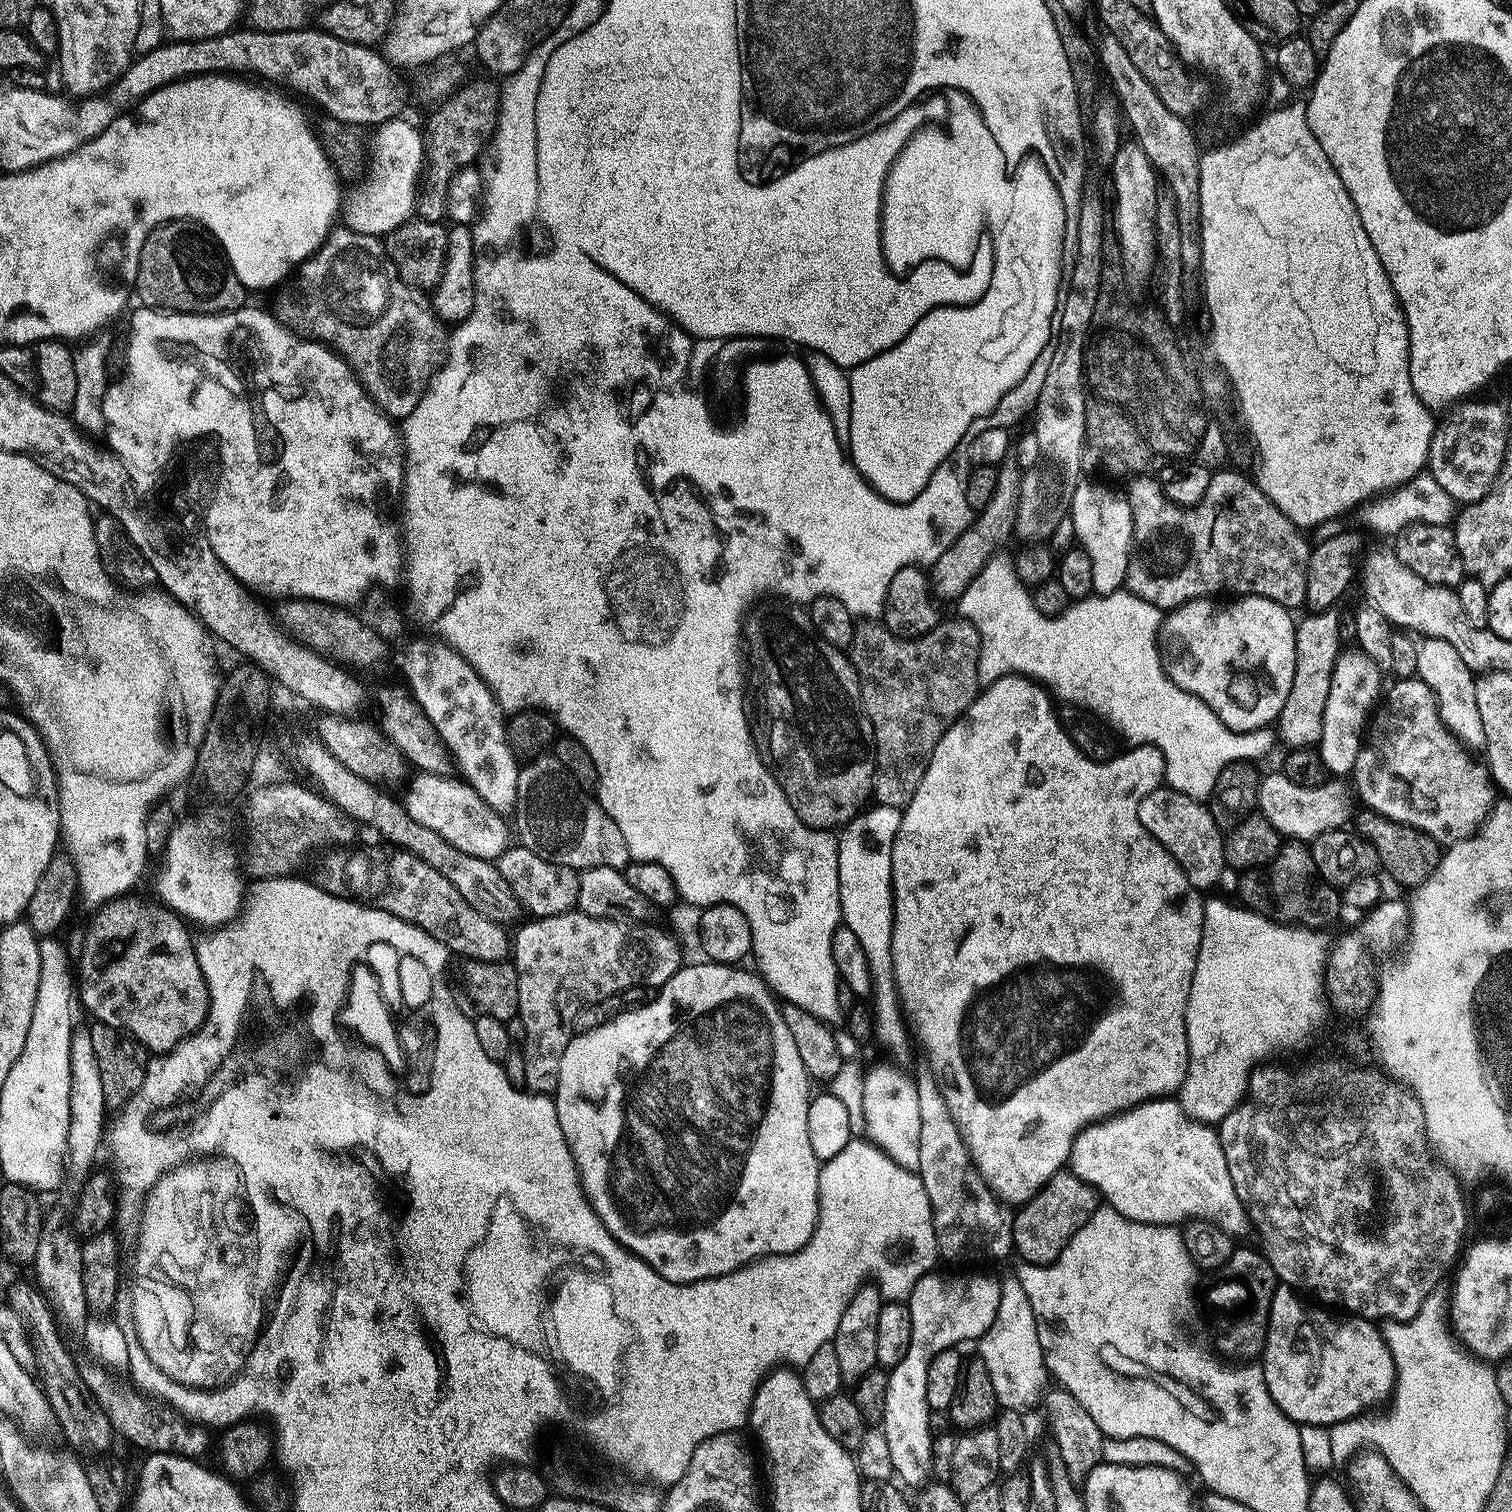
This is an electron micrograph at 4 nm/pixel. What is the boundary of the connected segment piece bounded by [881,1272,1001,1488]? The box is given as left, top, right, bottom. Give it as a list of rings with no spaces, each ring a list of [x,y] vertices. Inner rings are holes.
[[[931,1272],[915,1284],[907,1301],[911,1314],[910,1347],[906,1357],[889,1369],[882,1431],[889,1443],[893,1473],[913,1488],[923,1485],[932,1473],[931,1408],[926,1397],[929,1363],[942,1350],[960,1342],[977,1341],[997,1316],[1001,1281],[988,1274],[938,1274]]]

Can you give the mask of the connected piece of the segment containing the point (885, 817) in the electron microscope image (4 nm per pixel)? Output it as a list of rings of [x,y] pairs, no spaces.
[[[889,804],[873,806],[845,825],[837,841],[840,912],[843,925],[857,935],[867,964],[893,964],[893,839],[901,826],[903,811]]]

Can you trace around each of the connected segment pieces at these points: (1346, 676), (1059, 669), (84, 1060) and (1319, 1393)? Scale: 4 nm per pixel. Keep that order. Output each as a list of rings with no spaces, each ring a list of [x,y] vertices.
[[[1353,648],[1350,652],[1343,651],[1336,660],[1326,709],[1323,711],[1323,730],[1318,741],[1319,754],[1331,775],[1351,773],[1355,769],[1357,756],[1364,744],[1368,721],[1376,704],[1374,700],[1380,690],[1380,677],[1382,671],[1361,650]]]
[[[997,554],[988,561],[988,565],[983,568],[978,577],[978,588],[980,584],[980,604],[964,604],[959,605],[959,615],[963,619],[968,620],[978,630],[980,635],[980,661],[978,662],[978,674],[980,675],[981,685],[987,686],[996,680],[1002,679],[1004,676],[1026,676],[1030,680],[1035,680],[1037,684],[1050,690],[1051,695],[1057,701],[1067,702],[1069,705],[1087,710],[1093,717],[1099,718],[1109,729],[1113,728],[1118,735],[1124,740],[1129,740],[1129,745],[1152,744],[1158,750],[1162,750],[1164,755],[1164,780],[1167,787],[1178,790],[1182,794],[1186,794],[1190,798],[1201,802],[1207,801],[1211,797],[1214,786],[1218,782],[1218,774],[1227,764],[1235,764],[1237,762],[1256,762],[1259,756],[1264,756],[1272,748],[1272,736],[1274,740],[1274,732],[1271,727],[1257,728],[1255,732],[1235,732],[1230,730],[1218,718],[1218,714],[1214,714],[1214,710],[1210,710],[1210,706],[1206,706],[1206,702],[1202,702],[1194,694],[1184,692],[1168,677],[1165,665],[1162,663],[1162,652],[1158,647],[1158,633],[1162,623],[1161,609],[1155,608],[1150,602],[1146,602],[1142,598],[1138,598],[1135,592],[1127,590],[1119,590],[1109,596],[1097,596],[1095,594],[1088,597],[1087,600],[1077,600],[1071,606],[1064,609],[1061,616],[1053,616],[1051,618],[1042,615],[1038,605],[1033,600],[1033,593],[1025,587],[1023,581],[1020,580],[1019,574],[1016,572],[1016,565],[1012,560],[1008,561],[1004,554]]]
[[[73,1027],[70,1038],[70,1122],[68,1123],[68,1152],[80,1164],[88,1164],[96,1156],[106,1136],[104,1124],[106,1097],[102,1086],[102,1074],[98,1070],[98,1058],[94,1054],[92,1028]]]
[[[1277,1287],[1272,1305],[1270,1306],[1270,1314],[1268,1315],[1268,1333],[1264,1335],[1264,1346],[1262,1349],[1262,1367],[1264,1369],[1264,1377],[1266,1378],[1266,1386],[1270,1390],[1270,1394],[1274,1398],[1276,1404],[1281,1410],[1287,1414],[1290,1419],[1295,1420],[1299,1425],[1314,1424],[1321,1426],[1340,1426],[1351,1416],[1359,1414],[1363,1408],[1368,1408],[1371,1404],[1376,1404],[1379,1400],[1384,1400],[1393,1395],[1396,1387],[1396,1367],[1394,1360],[1388,1350],[1388,1343],[1384,1341],[1383,1333],[1379,1327],[1375,1328],[1371,1319],[1355,1314],[1349,1315],[1348,1320],[1335,1320],[1328,1312],[1308,1312],[1308,1308],[1296,1296],[1297,1293],[1291,1287]]]

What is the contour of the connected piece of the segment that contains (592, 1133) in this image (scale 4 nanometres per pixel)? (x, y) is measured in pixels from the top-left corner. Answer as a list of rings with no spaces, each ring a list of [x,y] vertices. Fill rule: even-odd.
[[[703,962],[704,964],[692,964],[682,966],[668,979],[659,989],[660,997],[657,1000],[641,1003],[639,1006],[629,1007],[620,1016],[606,1022],[605,1025],[598,1026],[589,1032],[576,1032],[572,1041],[566,1046],[566,1054],[562,1054],[562,1070],[558,1074],[558,1086],[554,1093],[556,1109],[558,1110],[558,1122],[562,1126],[562,1134],[566,1138],[568,1148],[572,1151],[572,1157],[576,1163],[576,1170],[580,1173],[580,1184],[584,1188],[584,1195],[588,1198],[588,1203],[596,1216],[604,1223],[604,1231],[616,1239],[622,1247],[633,1252],[638,1259],[645,1260],[651,1268],[662,1278],[666,1278],[675,1284],[692,1284],[696,1280],[710,1280],[718,1276],[725,1276],[734,1270],[753,1263],[767,1255],[787,1256],[790,1252],[798,1251],[812,1236],[812,1231],[816,1229],[816,1215],[818,1214],[818,1174],[820,1173],[821,1160],[814,1154],[814,1149],[810,1146],[810,1133],[806,1131],[806,1110],[810,1099],[808,1084],[810,1077],[806,1066],[802,1066],[802,1057],[794,1047],[794,1038],[790,1030],[786,1030],[784,1013],[777,997],[771,988],[764,983],[763,979],[755,971],[747,972],[744,966],[733,966],[731,964],[718,964],[715,962]]]

